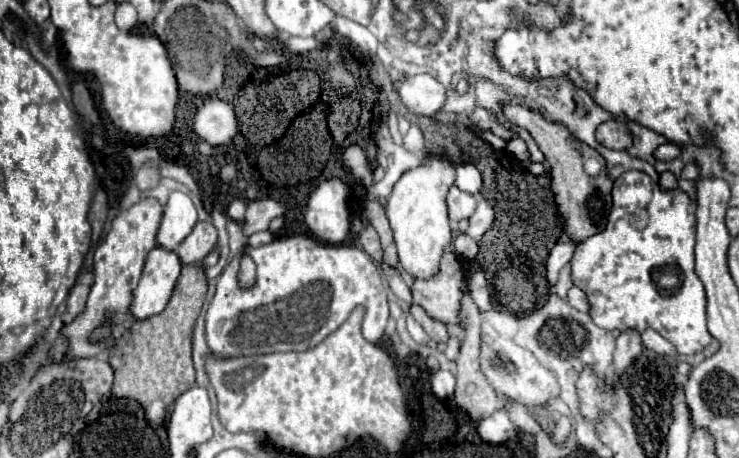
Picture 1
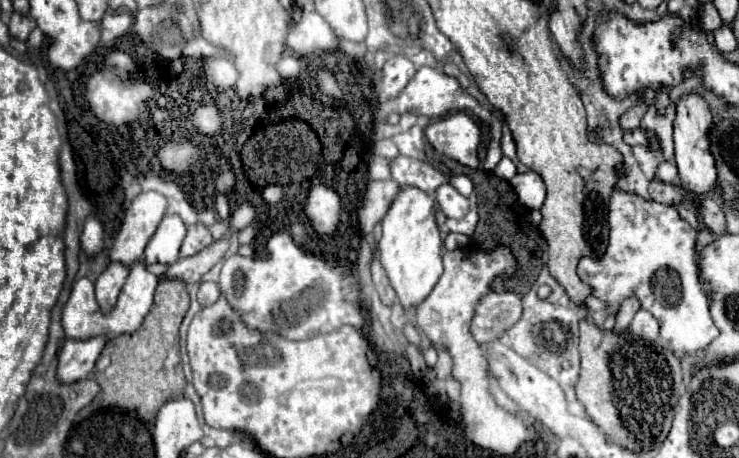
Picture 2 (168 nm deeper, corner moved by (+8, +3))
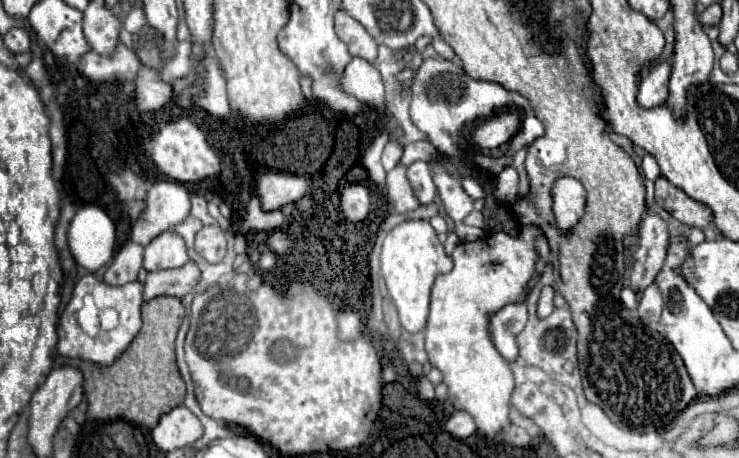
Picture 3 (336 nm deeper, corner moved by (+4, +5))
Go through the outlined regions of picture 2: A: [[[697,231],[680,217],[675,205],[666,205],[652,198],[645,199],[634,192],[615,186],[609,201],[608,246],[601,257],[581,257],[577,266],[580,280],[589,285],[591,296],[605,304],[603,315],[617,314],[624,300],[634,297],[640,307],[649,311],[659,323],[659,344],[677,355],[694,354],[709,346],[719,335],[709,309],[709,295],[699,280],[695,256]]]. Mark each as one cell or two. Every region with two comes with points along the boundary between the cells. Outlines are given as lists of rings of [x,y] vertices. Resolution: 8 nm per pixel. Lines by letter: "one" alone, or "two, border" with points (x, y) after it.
A: one

